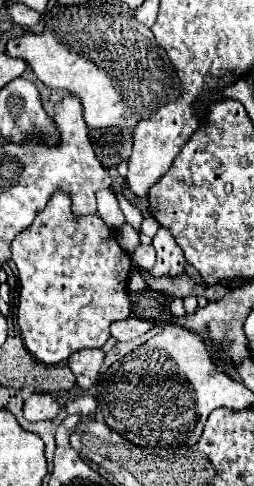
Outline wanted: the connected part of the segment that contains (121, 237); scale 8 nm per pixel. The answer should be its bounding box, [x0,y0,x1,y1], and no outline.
[116,224,140,254]

